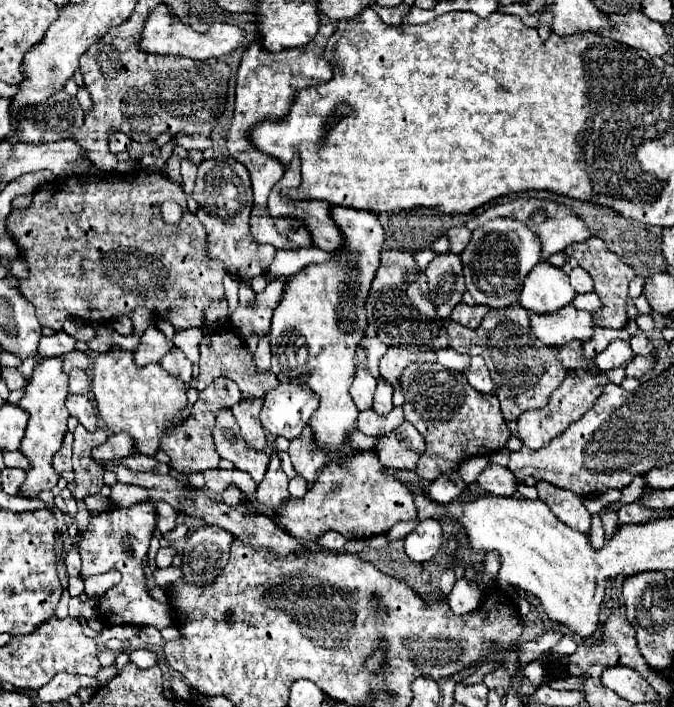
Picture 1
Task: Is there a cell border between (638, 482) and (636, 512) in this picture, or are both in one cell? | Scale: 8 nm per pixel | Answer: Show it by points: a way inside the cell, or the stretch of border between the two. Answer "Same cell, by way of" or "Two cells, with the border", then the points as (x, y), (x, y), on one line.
Two cells, with the border (616, 512), (618, 512), (618, 510), (623, 505), (629, 505), (629, 503), (633, 503), (633, 501), (640, 499)

